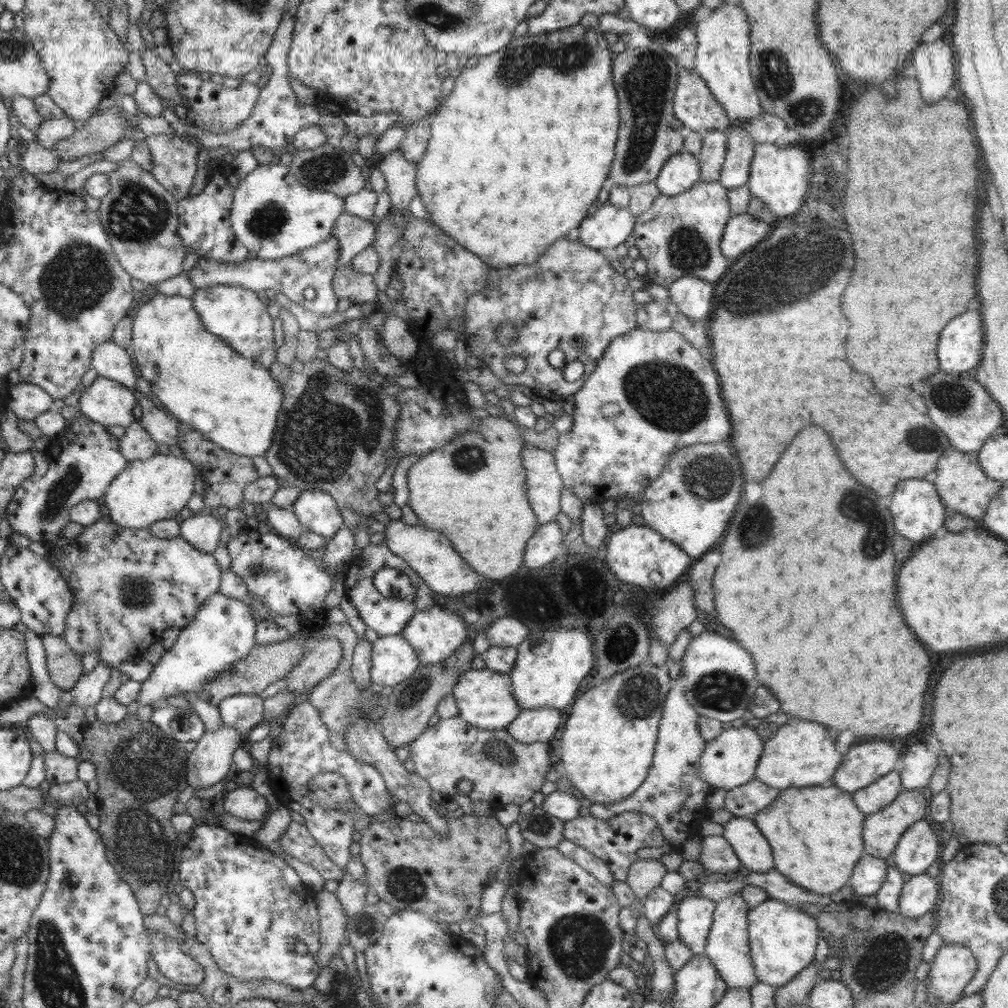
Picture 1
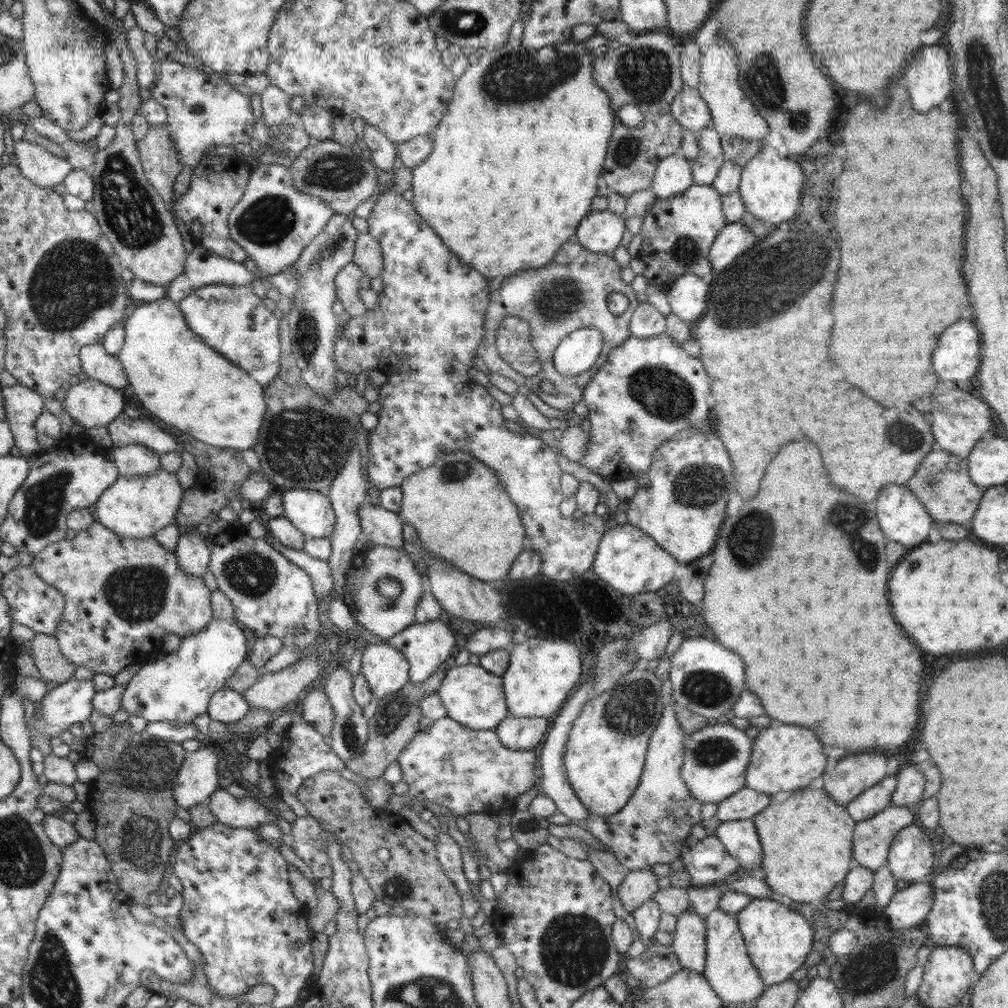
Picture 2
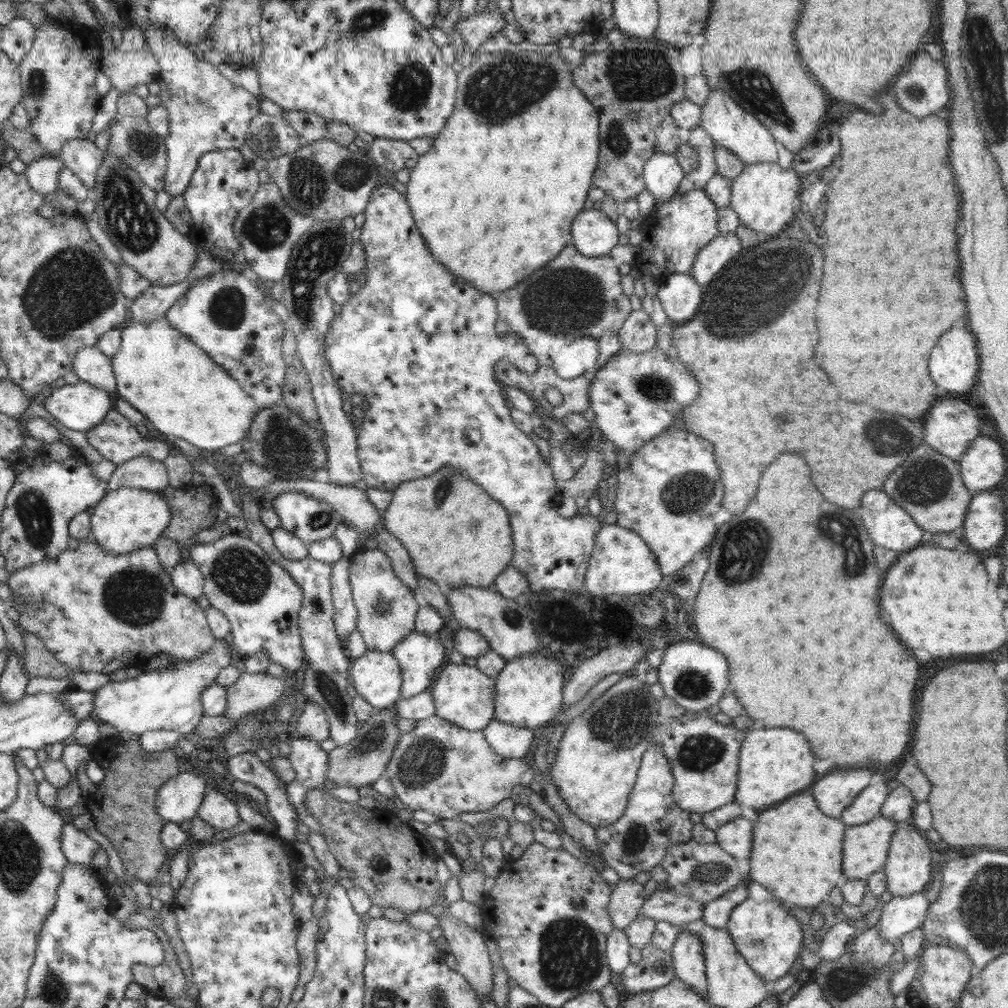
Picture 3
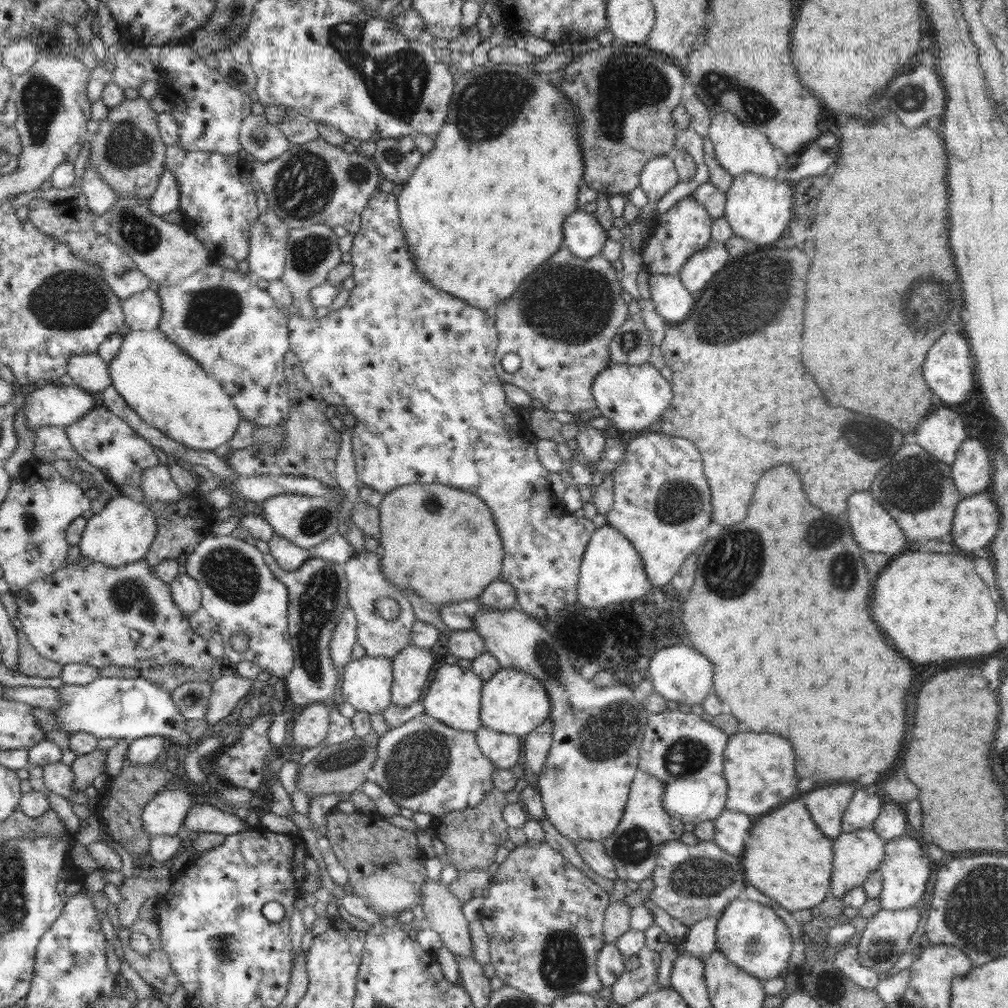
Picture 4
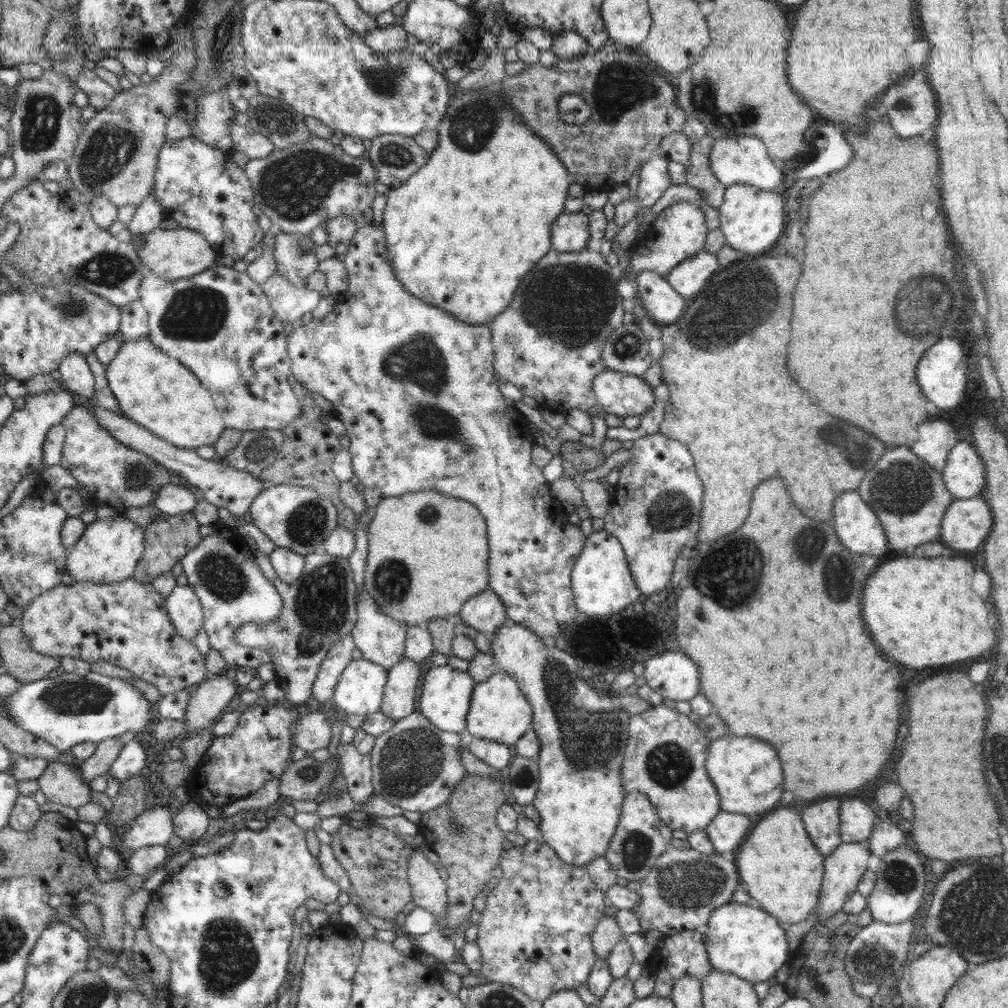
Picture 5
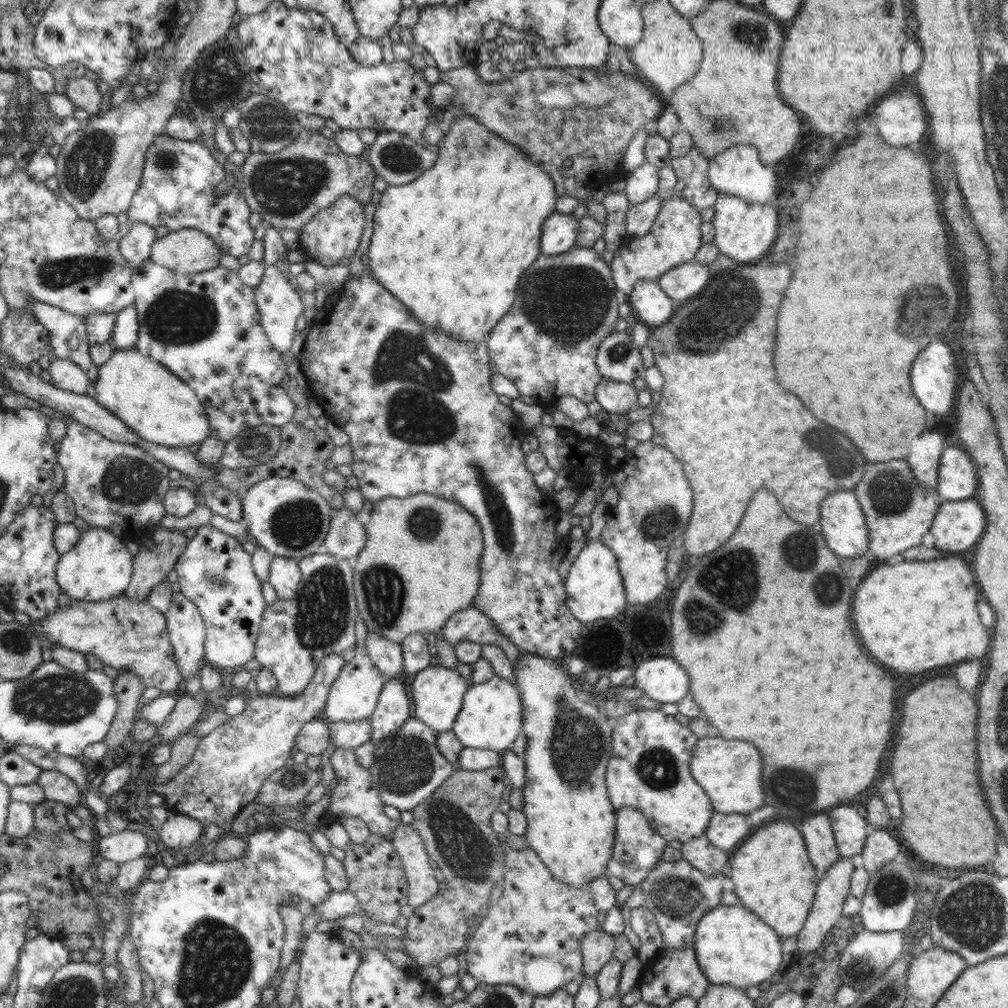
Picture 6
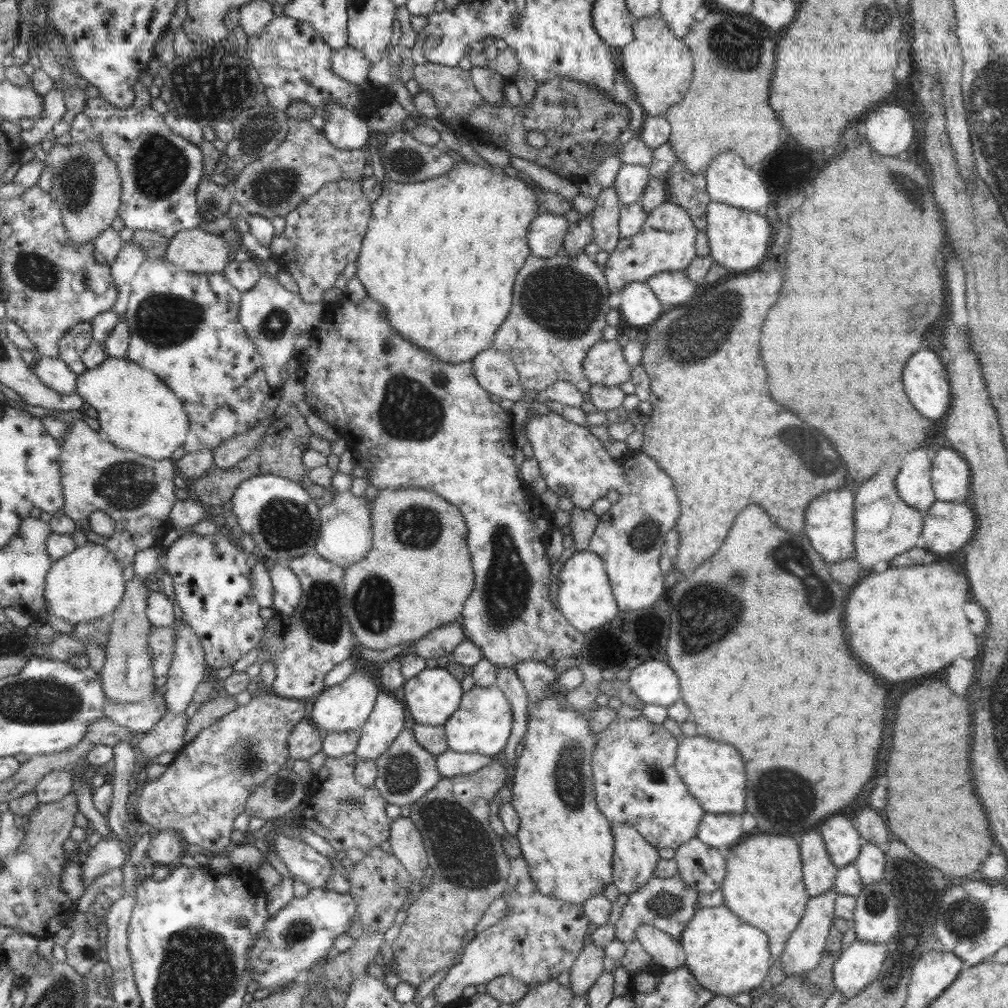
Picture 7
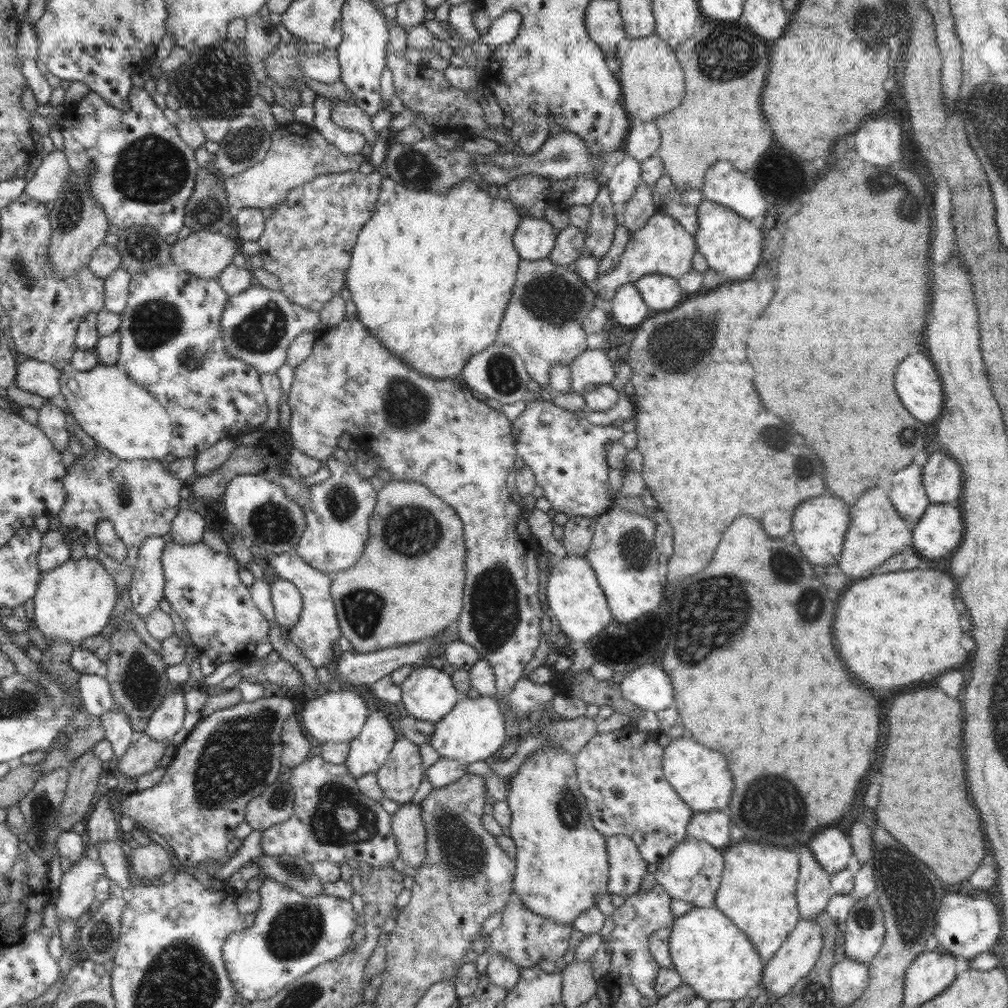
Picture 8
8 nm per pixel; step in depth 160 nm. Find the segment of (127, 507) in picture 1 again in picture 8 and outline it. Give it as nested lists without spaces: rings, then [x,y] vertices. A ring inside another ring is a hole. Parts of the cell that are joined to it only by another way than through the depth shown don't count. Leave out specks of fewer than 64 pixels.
[[[87,556],[79,560],[68,559],[63,565],[48,570],[46,577],[39,582],[39,586],[34,595],[34,621],[32,624],[38,627],[45,639],[60,639],[70,645],[78,645],[84,639],[102,634],[109,625],[110,616],[114,611],[118,600],[118,589],[116,583],[105,570],[104,565],[99,560],[88,558]]]

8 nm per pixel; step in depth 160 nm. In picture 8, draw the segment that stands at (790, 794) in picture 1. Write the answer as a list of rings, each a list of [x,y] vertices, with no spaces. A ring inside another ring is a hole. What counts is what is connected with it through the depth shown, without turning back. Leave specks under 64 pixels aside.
[[[756,842],[726,846],[722,853],[723,874],[714,906],[749,938],[762,962],[767,963],[801,919],[795,895],[799,856]]]

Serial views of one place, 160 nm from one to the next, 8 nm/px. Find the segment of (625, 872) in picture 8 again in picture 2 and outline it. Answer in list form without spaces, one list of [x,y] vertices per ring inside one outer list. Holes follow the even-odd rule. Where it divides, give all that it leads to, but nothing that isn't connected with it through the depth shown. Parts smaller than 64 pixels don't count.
[[[667,697],[658,726],[650,738],[642,776],[628,802],[610,816],[598,816],[590,812],[584,822],[584,827],[604,846],[611,848],[627,871],[644,870],[653,864],[672,863],[687,846],[686,838],[690,830],[702,820],[702,802],[689,793],[681,777],[687,734],[680,729],[675,706],[673,697]]]

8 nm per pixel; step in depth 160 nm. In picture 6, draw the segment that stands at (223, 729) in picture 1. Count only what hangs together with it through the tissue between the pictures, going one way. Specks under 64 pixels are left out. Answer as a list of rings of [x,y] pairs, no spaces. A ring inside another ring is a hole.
[[[130,826],[124,831],[105,837],[96,837],[98,854],[103,859],[118,864],[145,856],[148,840],[154,840],[155,833],[142,826]]]

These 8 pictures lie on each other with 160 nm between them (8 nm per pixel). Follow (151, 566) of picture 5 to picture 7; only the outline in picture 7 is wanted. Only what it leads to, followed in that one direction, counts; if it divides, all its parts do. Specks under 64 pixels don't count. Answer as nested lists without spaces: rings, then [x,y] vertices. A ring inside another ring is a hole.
[[[135,574],[134,579],[126,583],[125,594],[120,605],[110,614],[110,638],[107,638],[105,664],[100,674],[103,692],[117,703],[138,703],[155,697],[152,652],[148,646],[151,623],[146,614],[150,592],[148,580],[143,580]]]

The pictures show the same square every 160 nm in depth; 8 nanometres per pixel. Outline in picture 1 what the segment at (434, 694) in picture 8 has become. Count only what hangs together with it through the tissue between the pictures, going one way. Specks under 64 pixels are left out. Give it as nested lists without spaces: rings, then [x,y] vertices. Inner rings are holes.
[[[470,669],[460,674],[460,679],[451,690],[456,699],[459,716],[474,727],[483,730],[504,730],[520,714],[522,708],[512,694],[512,681],[509,674],[500,674],[492,670]]]

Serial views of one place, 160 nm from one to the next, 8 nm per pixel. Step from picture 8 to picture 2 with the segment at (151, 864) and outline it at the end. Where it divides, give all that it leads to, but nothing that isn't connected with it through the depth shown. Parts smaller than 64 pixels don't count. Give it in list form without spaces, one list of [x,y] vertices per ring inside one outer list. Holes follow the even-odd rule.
[[[218,787],[206,803],[217,822],[234,828],[256,829],[265,824],[277,824],[277,817],[266,806],[249,795],[238,799]]]

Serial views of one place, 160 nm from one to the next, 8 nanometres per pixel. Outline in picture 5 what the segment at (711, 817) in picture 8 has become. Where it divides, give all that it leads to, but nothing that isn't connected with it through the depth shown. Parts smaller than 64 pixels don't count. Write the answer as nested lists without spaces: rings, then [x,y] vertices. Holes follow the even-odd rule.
[[[720,811],[705,828],[714,850],[718,853],[737,852],[750,830],[747,814]]]

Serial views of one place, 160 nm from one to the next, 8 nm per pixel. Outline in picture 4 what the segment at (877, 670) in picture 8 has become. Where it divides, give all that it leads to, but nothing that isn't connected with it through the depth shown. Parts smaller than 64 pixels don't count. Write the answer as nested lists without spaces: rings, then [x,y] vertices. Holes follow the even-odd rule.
[[[920,550],[902,552],[897,556],[900,558],[892,557],[892,562],[887,563],[888,568],[878,576],[870,594],[870,608],[874,622],[884,634],[888,634],[894,648],[904,654],[904,658],[910,658],[918,664],[926,664],[936,660],[980,656],[998,650],[1000,642],[994,634],[998,608],[988,594],[988,586],[974,570],[972,560],[962,558],[962,554],[924,553]]]

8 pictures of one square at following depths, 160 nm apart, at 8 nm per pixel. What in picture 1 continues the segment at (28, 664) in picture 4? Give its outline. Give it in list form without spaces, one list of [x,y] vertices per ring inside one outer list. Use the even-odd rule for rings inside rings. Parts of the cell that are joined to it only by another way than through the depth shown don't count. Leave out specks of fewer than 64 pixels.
[[[41,636],[46,654],[46,667],[52,682],[70,690],[84,675],[82,657],[72,651],[62,636]]]

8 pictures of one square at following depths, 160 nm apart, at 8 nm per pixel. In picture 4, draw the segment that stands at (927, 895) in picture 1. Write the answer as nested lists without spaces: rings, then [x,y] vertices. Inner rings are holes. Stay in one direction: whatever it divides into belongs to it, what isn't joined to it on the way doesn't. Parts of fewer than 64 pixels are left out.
[[[914,906],[904,910],[884,910],[881,908],[876,915],[869,919],[866,929],[858,938],[859,963],[875,970],[879,974],[880,980],[896,974],[899,971],[896,968],[898,958],[906,950],[908,940],[918,928],[918,922],[920,922],[920,913]]]

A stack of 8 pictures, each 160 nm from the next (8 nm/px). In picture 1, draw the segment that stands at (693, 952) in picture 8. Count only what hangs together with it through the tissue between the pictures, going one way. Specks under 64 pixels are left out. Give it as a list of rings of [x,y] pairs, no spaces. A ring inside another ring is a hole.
[[[768,899],[752,907],[747,919],[751,959],[760,982],[784,986],[814,960],[820,932],[816,919],[808,912],[780,900]]]

